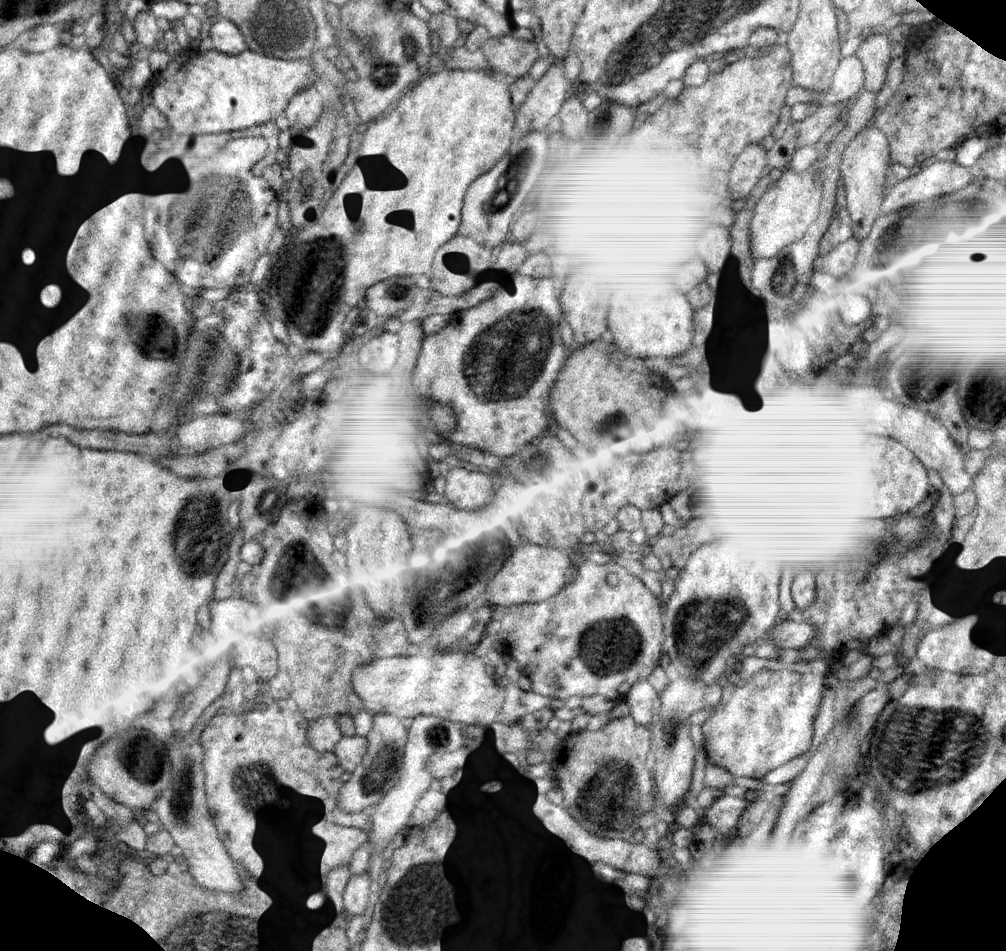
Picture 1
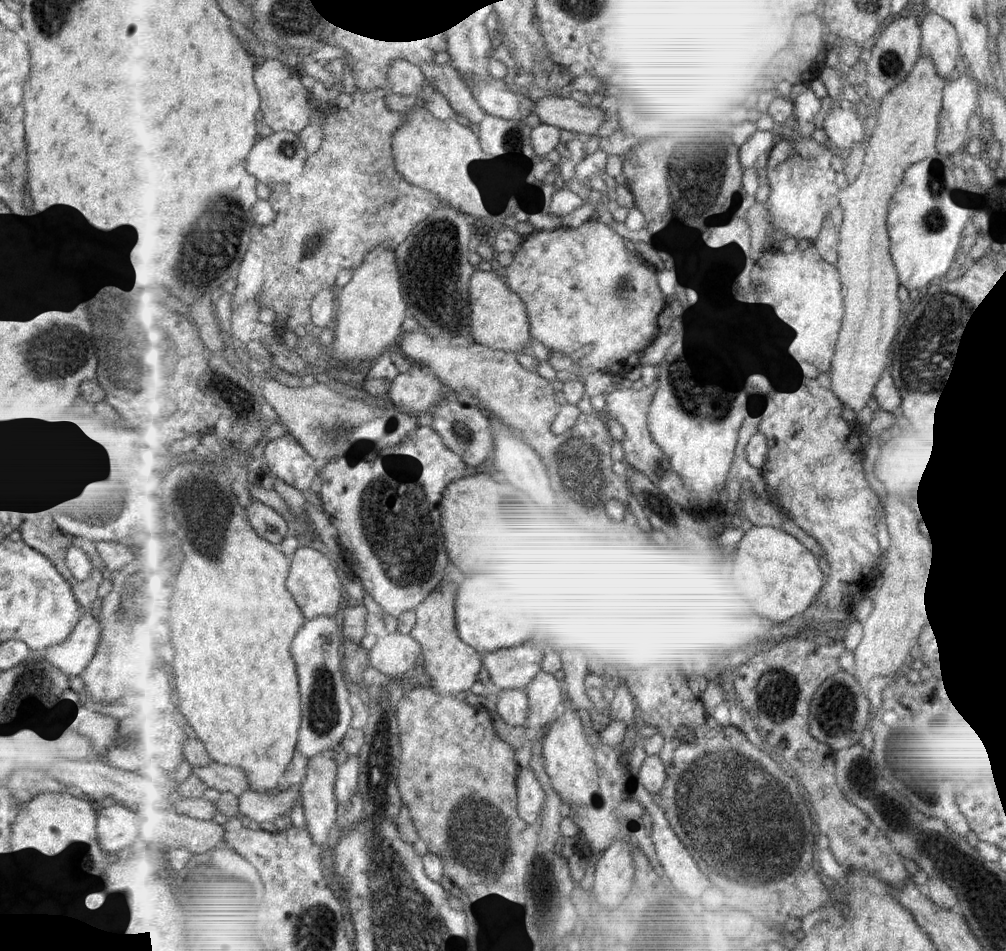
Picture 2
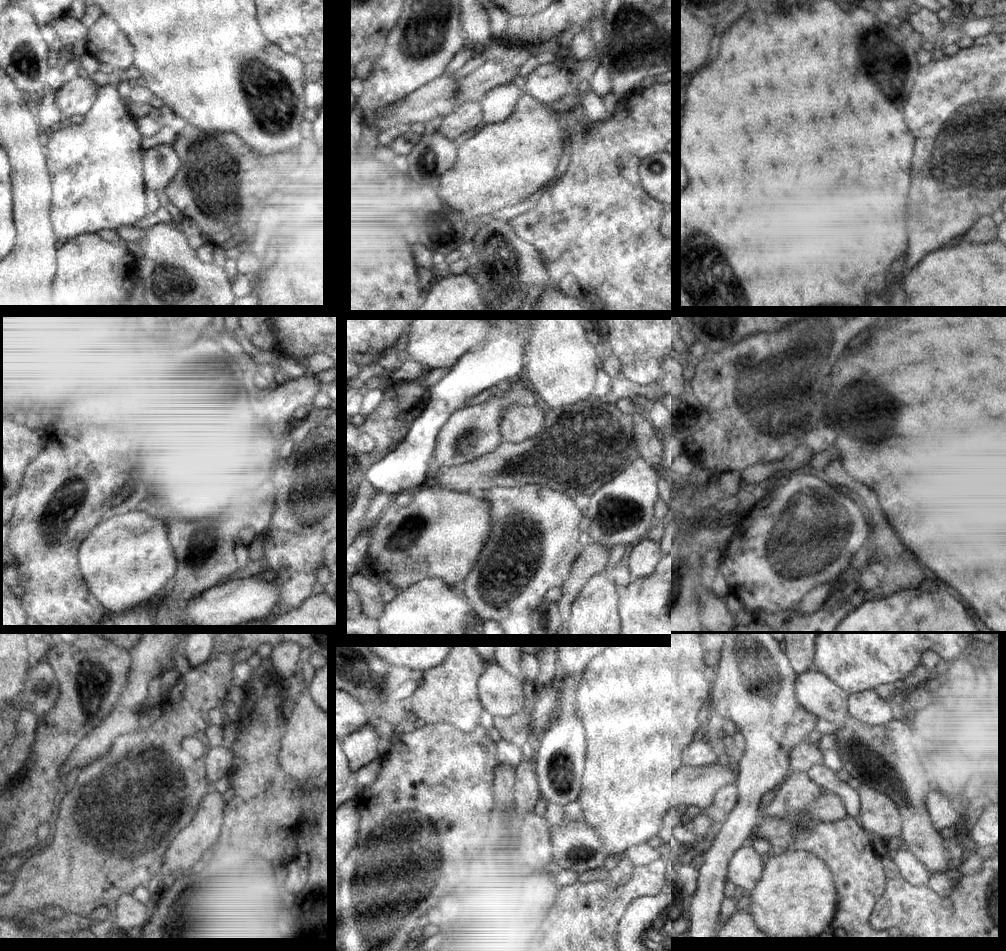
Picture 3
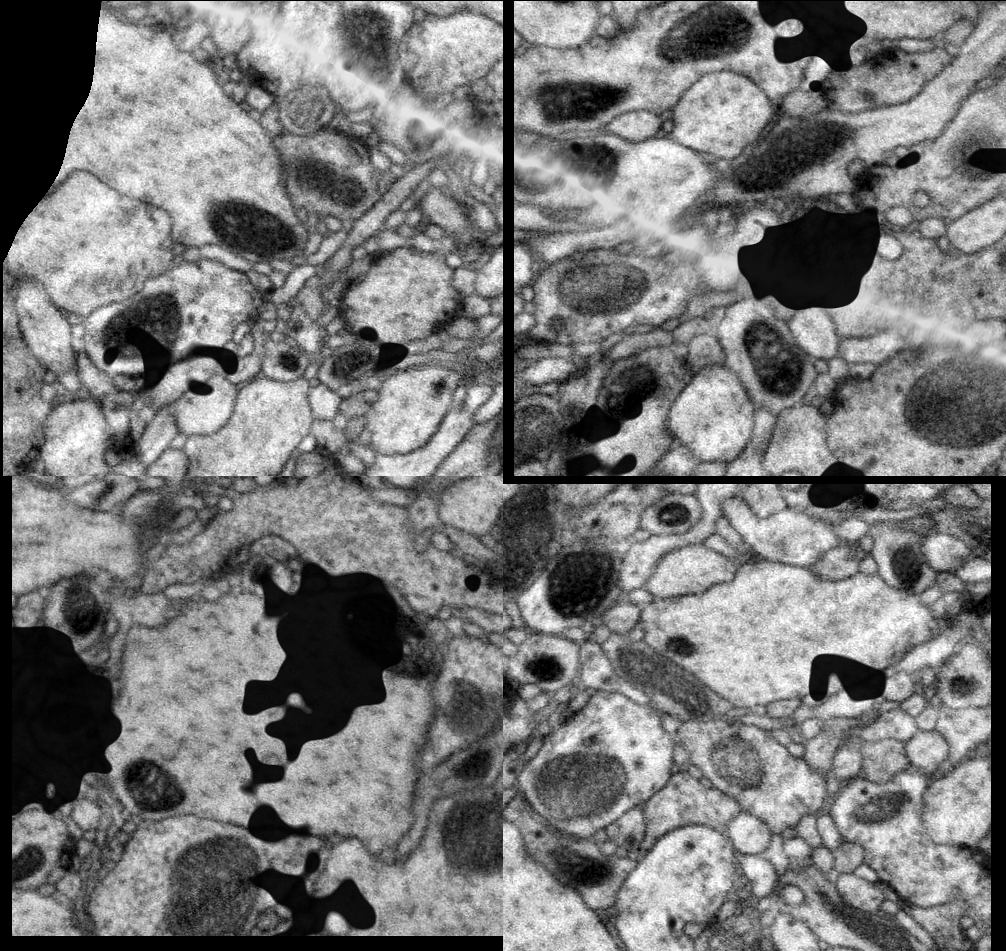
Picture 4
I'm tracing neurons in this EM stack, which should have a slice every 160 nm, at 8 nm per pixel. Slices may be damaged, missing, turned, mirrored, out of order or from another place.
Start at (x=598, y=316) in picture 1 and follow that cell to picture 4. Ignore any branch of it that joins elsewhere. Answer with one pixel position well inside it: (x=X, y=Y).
(x=799, y=443)

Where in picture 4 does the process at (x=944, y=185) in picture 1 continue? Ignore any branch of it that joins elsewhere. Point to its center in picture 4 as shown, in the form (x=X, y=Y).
(x=986, y=227)

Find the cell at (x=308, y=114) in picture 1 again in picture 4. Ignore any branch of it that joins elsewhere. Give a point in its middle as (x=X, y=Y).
(x=750, y=836)

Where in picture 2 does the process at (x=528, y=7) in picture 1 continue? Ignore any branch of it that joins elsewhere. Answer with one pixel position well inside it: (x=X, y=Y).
(x=94, y=779)

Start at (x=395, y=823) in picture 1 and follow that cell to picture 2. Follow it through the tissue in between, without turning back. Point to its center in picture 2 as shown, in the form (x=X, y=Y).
(x=509, y=139)

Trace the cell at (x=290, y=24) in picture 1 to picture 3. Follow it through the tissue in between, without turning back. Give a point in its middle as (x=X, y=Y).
(x=900, y=774)

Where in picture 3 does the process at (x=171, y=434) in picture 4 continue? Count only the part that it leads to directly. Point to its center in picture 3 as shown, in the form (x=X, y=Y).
(x=474, y=87)

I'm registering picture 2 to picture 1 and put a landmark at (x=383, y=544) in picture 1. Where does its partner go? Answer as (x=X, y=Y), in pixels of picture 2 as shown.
(x=378, y=299)

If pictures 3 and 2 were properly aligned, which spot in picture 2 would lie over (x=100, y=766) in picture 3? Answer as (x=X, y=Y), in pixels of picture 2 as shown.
(x=775, y=781)

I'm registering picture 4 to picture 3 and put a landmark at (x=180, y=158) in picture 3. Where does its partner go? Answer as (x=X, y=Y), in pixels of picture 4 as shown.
(x=294, y=134)

